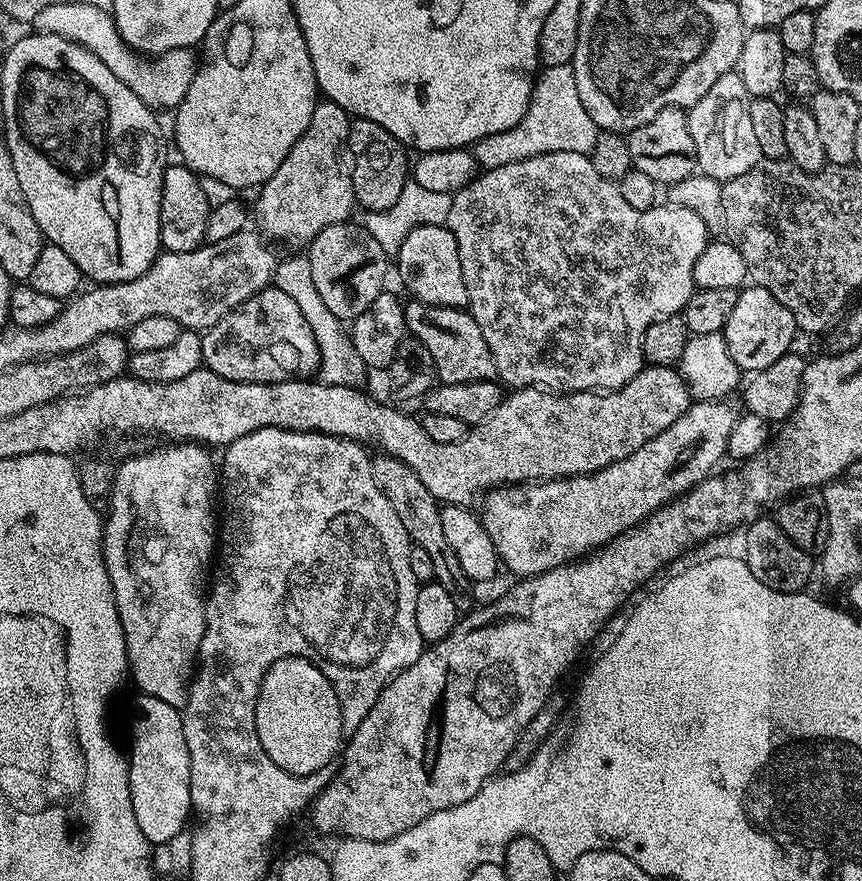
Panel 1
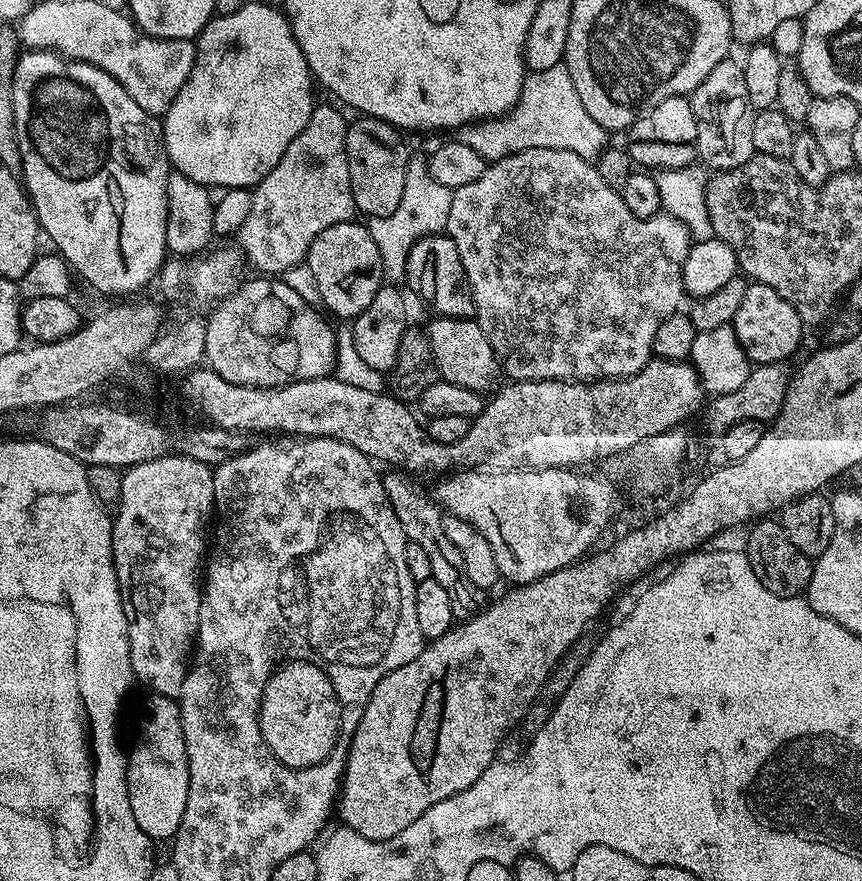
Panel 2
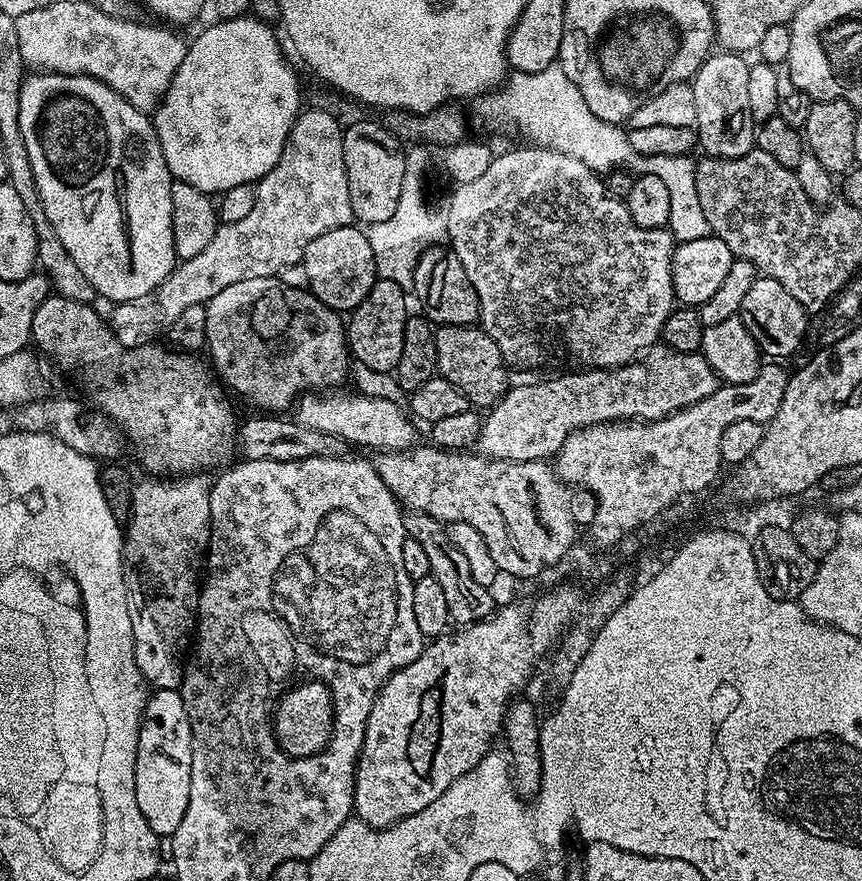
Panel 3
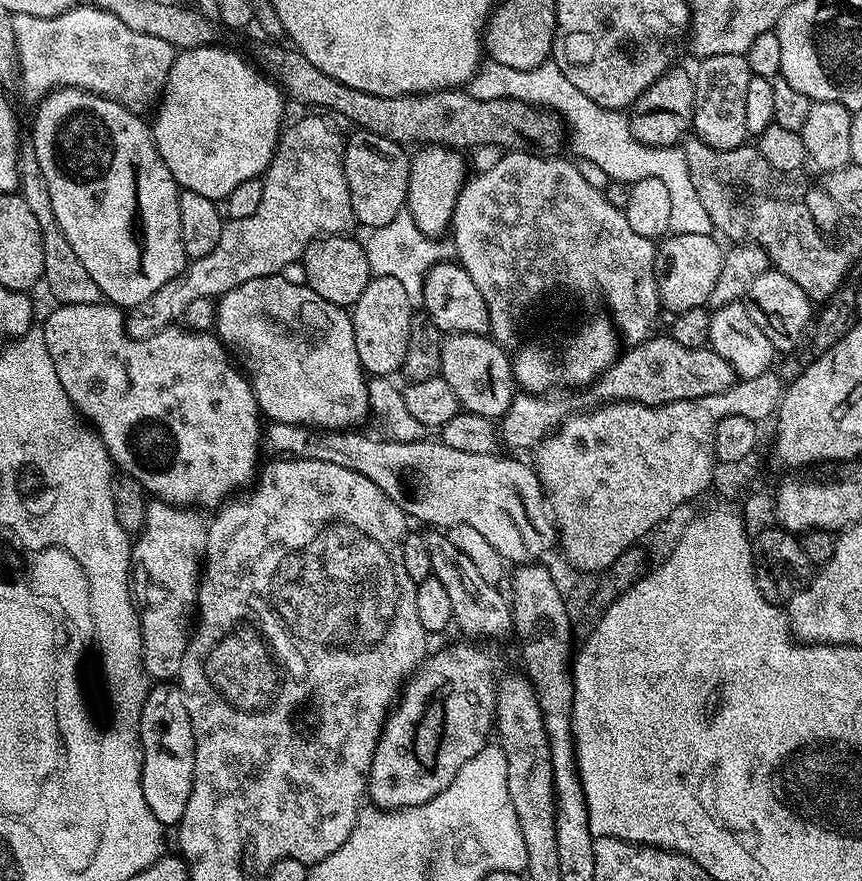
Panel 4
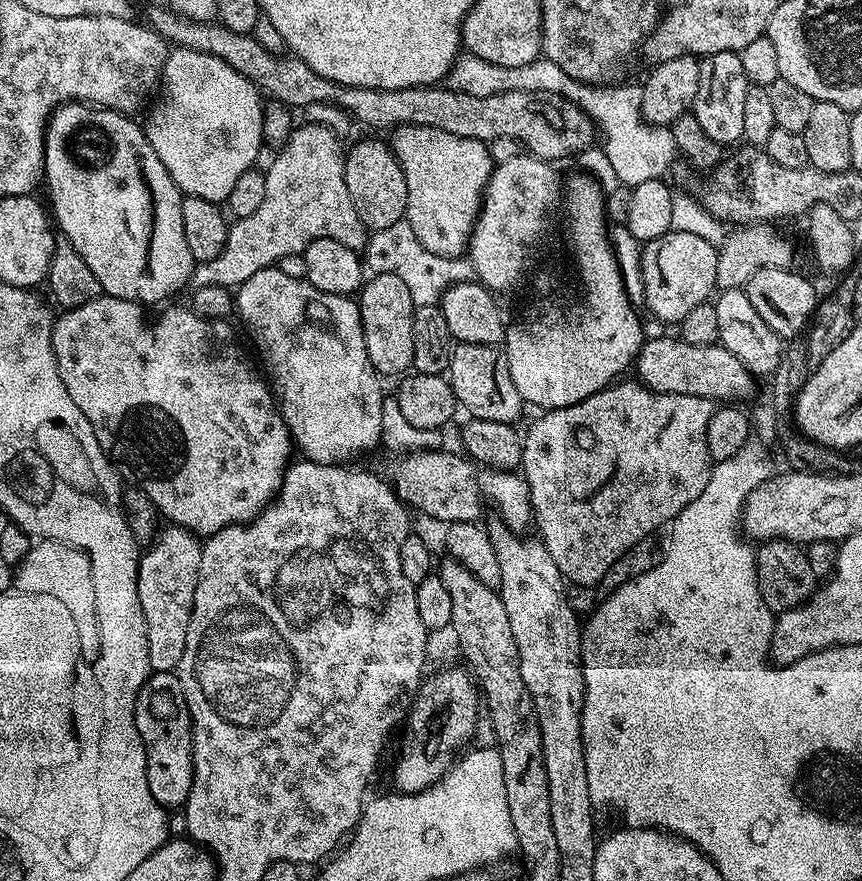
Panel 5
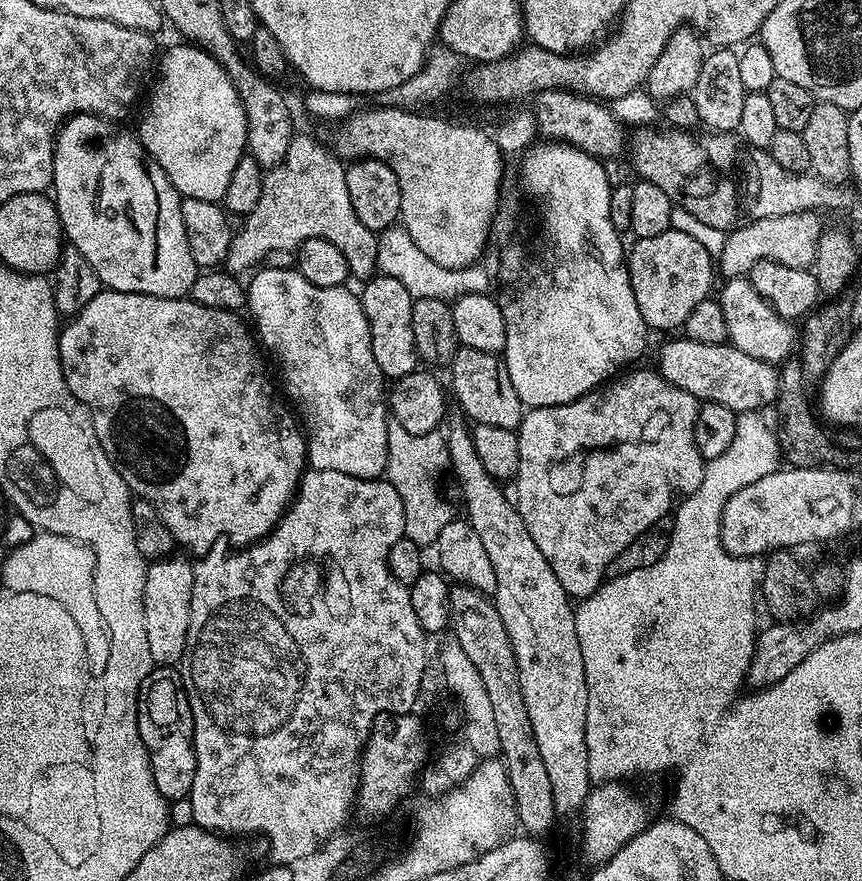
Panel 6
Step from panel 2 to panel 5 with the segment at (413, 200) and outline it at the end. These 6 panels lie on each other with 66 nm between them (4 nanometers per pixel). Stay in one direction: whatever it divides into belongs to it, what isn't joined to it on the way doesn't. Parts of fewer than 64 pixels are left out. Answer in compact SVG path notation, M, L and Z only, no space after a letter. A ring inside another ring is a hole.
M407 219L399 220L383 230L372 232L364 247L366 264L373 273L389 272L398 274L410 289L412 301L418 304L436 304L443 292L453 284L461 284L467 280L476 280L476 271L471 260L459 256L439 256L431 254L416 239Z

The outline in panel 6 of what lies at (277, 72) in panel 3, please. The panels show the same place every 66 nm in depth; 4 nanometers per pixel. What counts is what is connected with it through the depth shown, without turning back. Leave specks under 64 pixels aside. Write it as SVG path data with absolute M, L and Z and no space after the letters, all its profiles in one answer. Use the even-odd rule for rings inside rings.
M187 42L179 43L164 57L159 57L158 67L154 72L156 85L153 86L152 93L144 104L144 113L140 116L140 144L152 160L158 162L158 166L168 175L181 197L220 202L226 194L226 186L230 186L234 166L238 166L248 147L246 110L238 98L238 90L234 90L234 82L230 82L226 70L222 70L218 61L201 48Z

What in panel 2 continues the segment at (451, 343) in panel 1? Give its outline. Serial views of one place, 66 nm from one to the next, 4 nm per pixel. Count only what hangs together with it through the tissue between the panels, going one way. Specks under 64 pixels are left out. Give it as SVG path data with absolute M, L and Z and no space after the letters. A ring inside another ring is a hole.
M436 316L426 324L426 331L439 379L454 382L454 386L466 386L466 390L481 394L491 393L501 383L500 360L494 354L486 334L482 334L482 326L478 326L475 319Z

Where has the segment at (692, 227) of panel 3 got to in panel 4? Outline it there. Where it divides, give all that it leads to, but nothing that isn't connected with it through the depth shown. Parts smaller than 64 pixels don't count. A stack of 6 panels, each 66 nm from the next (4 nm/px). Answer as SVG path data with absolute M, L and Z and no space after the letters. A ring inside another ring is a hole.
M553 60L543 63L532 70L515 70L491 62L485 63L471 78L466 90L479 101L518 100L526 101L533 107L545 107L564 119L568 129L570 148L584 156L598 169L602 170L611 181L622 181L630 184L642 178L660 178L670 193L670 228L676 235L713 233L710 216L690 179L690 170L686 163L683 147L668 145L652 147L638 142L629 126L629 115L619 109L598 106L592 98L587 98L582 90L571 85L570 80L559 70Z

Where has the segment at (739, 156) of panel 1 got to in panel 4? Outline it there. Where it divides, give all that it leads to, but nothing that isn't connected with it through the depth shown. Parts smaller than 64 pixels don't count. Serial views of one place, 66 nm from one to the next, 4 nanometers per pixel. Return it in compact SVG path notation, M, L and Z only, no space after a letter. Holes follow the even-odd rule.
M744 54L705 56L694 71L696 81L696 109L692 128L702 142L718 150L745 147L750 133L746 130L746 86L750 86L752 71Z

